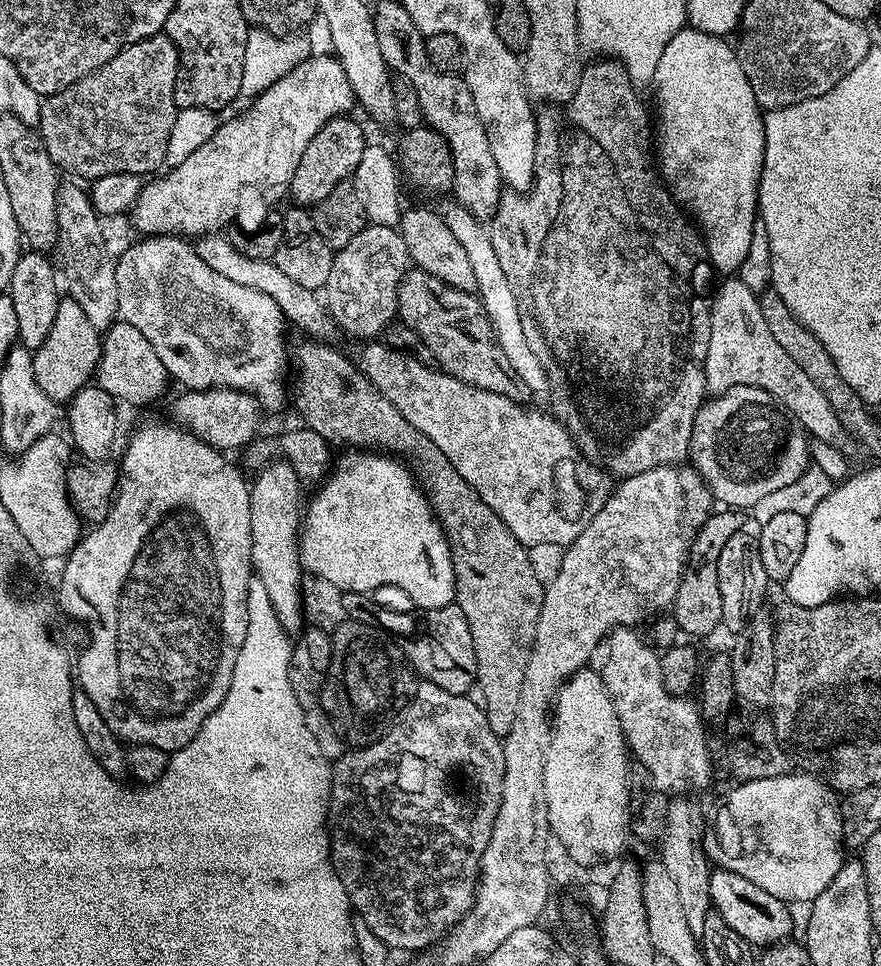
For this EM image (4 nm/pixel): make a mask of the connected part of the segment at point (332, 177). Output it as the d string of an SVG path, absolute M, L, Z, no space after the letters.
M351 115L335 116L314 138L310 138L310 146L302 150L302 162L298 162L298 170L294 170L294 178L290 185L290 196L297 205L311 206L322 202L334 186L345 183L362 159L362 150L366 143L364 132Z

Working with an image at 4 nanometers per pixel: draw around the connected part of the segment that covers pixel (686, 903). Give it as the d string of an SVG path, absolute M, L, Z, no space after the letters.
M672 798L668 801L668 813L666 814L666 830L664 837L658 842L658 858L670 878L674 881L674 887L678 889L678 903L682 906L682 914L686 914L686 926L690 926L693 936L700 937L702 934L702 922L706 922L706 914L713 911L712 899L710 898L710 861L704 852L704 836L706 831L706 813L696 804L691 804L684 798Z

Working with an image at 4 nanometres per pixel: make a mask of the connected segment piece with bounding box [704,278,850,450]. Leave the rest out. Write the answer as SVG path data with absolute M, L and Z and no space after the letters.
M728 278L724 285L716 292L716 297L711 297L710 311L708 313L708 325L710 326L710 338L708 341L712 344L712 360L706 360L704 363L704 383L707 391L712 394L719 394L730 390L734 386L754 386L758 390L766 390L786 410L791 414L796 422L804 427L805 432L815 441L823 444L829 444L832 447L844 450L849 447L850 441L848 434L842 422L834 414L834 409L830 407L830 402L826 402L826 394L810 382L806 370L778 346L778 341L774 339L774 334L770 334L770 326L766 326L766 318L762 318L760 309L759 295L744 280L740 278Z

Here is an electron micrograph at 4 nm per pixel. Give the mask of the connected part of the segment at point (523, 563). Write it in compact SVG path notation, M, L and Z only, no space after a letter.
M304 342L308 344L300 344L294 348L294 372L296 368L296 408L300 411L303 427L316 432L323 440L335 442L341 440L342 443L348 444L344 446L359 446L364 450L383 450L388 454L399 454L403 463L407 465L416 483L420 486L420 491L424 493L428 499L428 505L432 508L432 513L436 515L436 520L440 524L441 530L444 531L446 542L450 546L450 558L452 559L452 574L454 577L454 603L460 607L462 614L466 618L466 626L470 626L470 638L474 638L474 658L476 659L476 683L475 687L480 688L479 699L482 701L482 707L486 714L486 722L490 726L490 730L494 730L494 734L498 737L505 737L508 731L514 726L514 718L518 714L518 706L522 698L522 682L526 678L526 666L530 662L530 654L532 647L536 641L536 631L538 630L538 614L542 614L542 598L544 597L544 584L540 576L536 573L536 568L532 565L529 549L518 542L518 538L514 538L514 534L510 534L510 530L502 522L502 518L498 518L498 514L494 514L494 510L490 510L490 506L486 506L486 502L482 502L482 498L470 486L470 482L466 482L466 478L462 478L462 474L458 474L458 470L454 470L454 466L450 466L450 462L446 458L446 454L442 454L442 450L438 450L438 446L434 446L434 442L430 442L430 438L426 438L426 434L422 434L422 430L418 430L414 426L410 426L410 422L406 422L406 418L402 418L402 414L398 414L398 410L390 402L390 398L386 398L379 390L373 386L370 381L360 371L355 363L352 364L339 352L336 348L331 348L328 342Z

